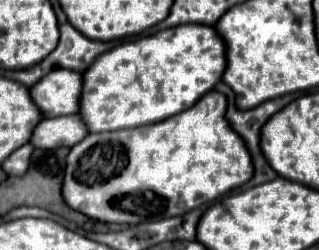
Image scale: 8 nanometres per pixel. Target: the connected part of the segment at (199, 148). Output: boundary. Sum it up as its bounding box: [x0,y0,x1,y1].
[63,92,253,224]

